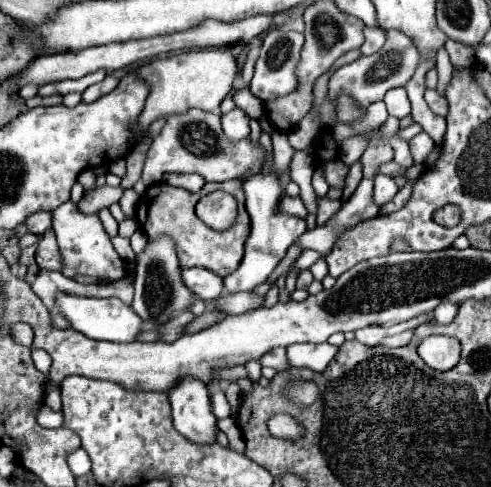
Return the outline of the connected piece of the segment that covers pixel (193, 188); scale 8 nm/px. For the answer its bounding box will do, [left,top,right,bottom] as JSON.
[164,174,204,192]

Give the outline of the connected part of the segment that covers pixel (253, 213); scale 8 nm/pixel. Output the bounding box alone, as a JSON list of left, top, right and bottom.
[224,172,306,292]

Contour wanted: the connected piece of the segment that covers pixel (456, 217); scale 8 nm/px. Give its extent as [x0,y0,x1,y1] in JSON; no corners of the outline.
[433,204,461,227]

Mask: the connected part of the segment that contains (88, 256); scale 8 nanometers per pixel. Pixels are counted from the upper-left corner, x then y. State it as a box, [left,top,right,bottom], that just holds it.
[54,200,126,284]

